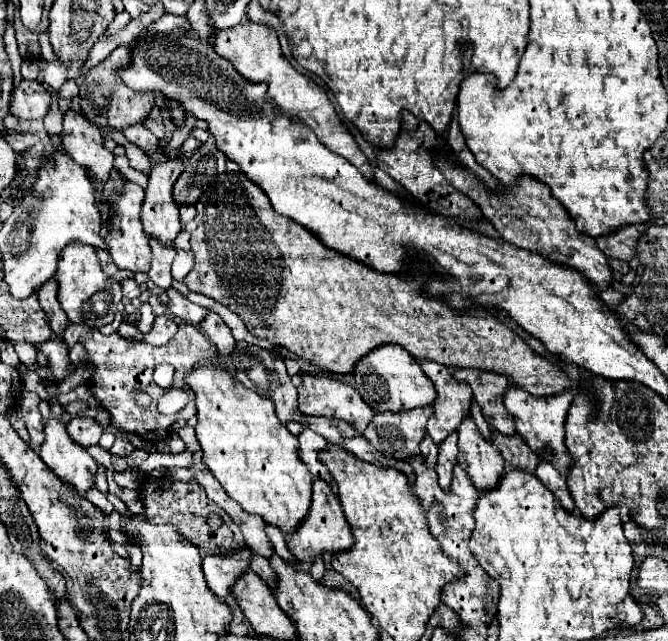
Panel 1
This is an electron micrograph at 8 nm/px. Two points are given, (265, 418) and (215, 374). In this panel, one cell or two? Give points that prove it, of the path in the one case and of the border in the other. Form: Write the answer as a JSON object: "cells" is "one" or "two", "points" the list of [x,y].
{"cells":"one","points":[[236,403]]}

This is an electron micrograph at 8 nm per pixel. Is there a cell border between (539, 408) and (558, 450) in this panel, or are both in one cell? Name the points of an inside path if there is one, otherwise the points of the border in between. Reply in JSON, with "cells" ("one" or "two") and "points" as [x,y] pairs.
{"cells":"one","points":[[548,429]]}

